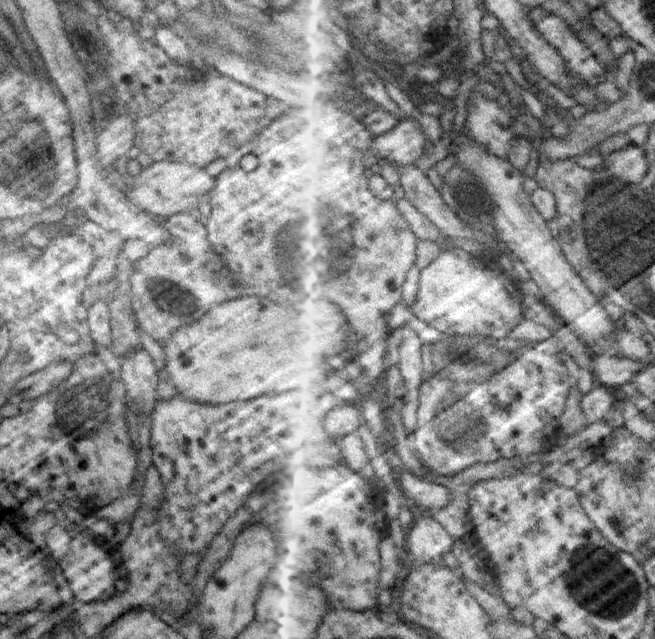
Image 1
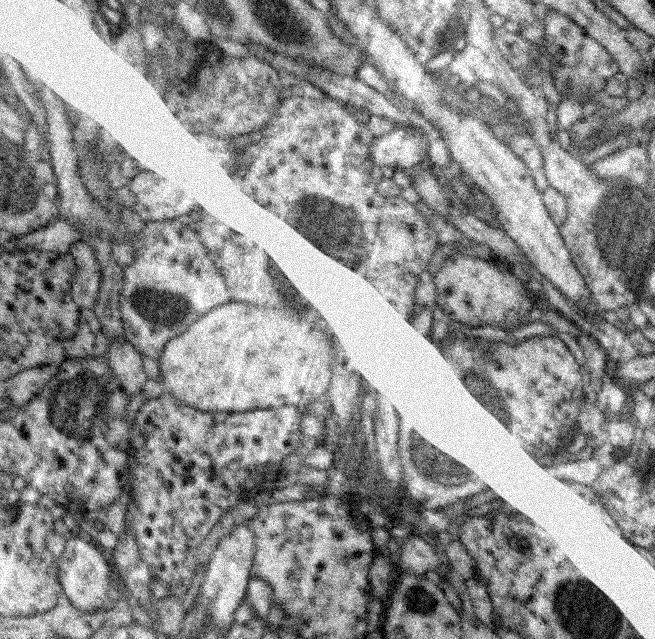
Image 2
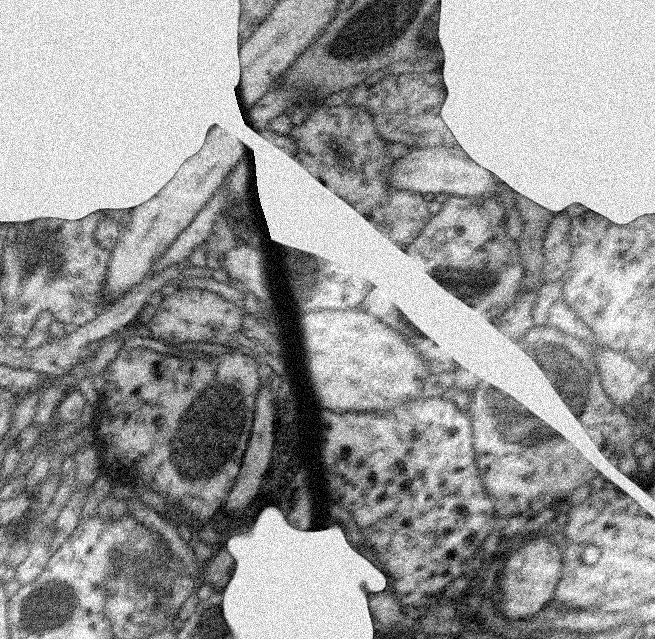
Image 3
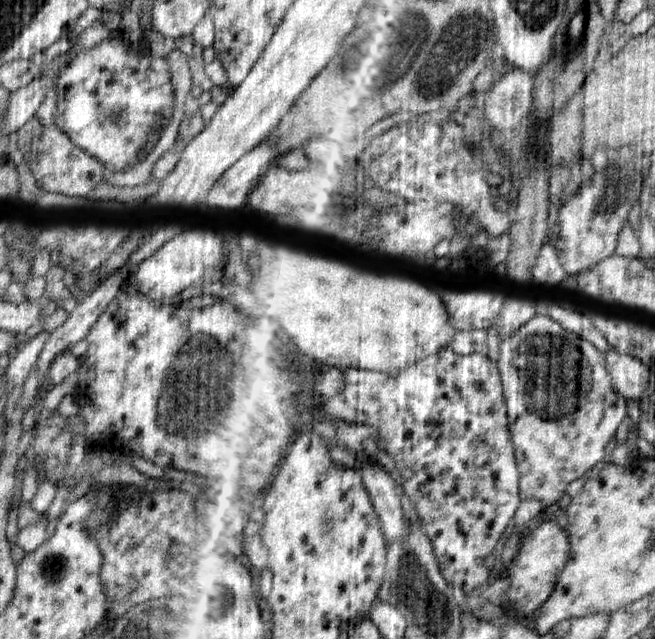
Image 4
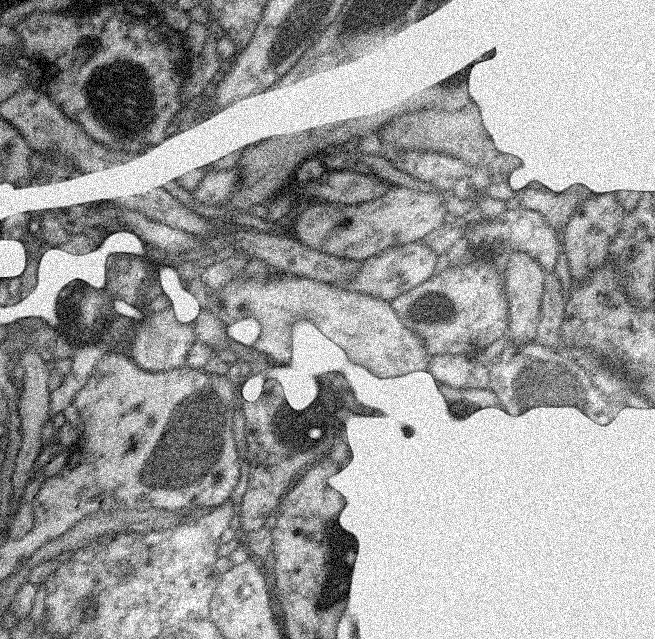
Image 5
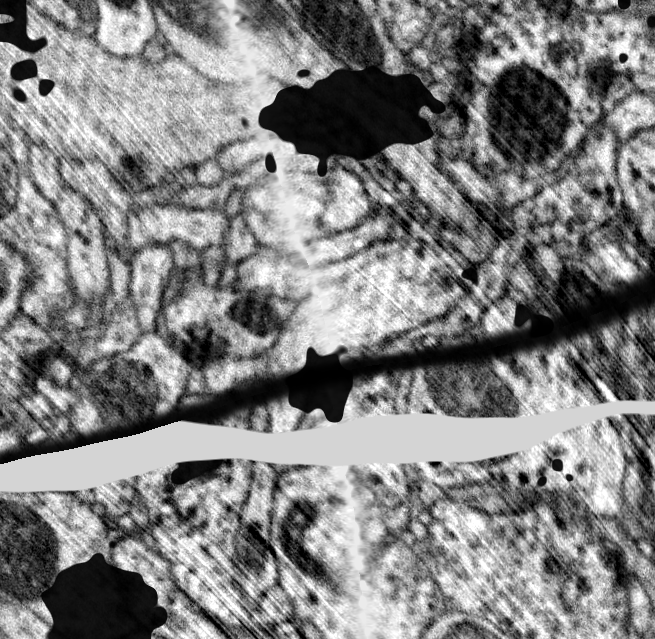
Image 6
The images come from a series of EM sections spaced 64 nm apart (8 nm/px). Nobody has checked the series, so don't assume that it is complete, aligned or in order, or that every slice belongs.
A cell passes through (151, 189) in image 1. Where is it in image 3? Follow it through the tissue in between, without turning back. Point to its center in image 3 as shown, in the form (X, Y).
(426, 171)

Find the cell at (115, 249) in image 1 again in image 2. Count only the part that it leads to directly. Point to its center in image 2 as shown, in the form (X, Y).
(86, 289)

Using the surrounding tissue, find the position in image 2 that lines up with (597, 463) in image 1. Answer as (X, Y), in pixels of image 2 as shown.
(610, 460)

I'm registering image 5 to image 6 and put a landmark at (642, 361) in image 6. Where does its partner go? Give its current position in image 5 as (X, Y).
(12, 444)

